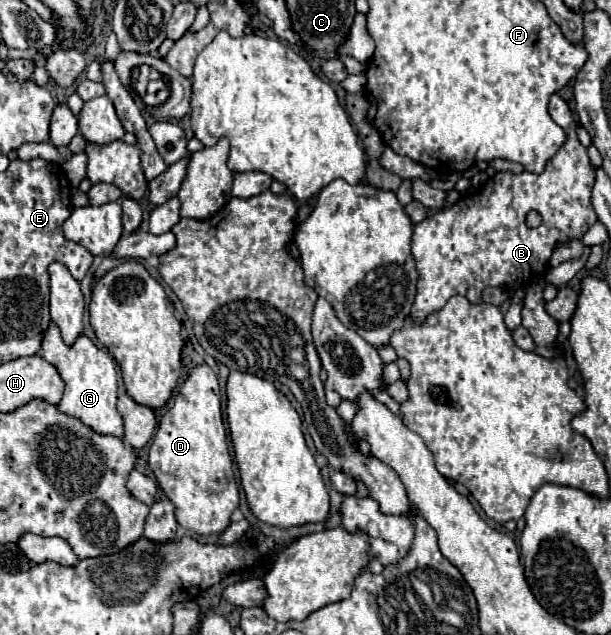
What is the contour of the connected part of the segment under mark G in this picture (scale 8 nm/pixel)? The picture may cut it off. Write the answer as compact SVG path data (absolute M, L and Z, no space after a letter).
M51 324L45 332L41 356L51 362L65 382L65 394L59 402L59 412L81 420L85 426L103 436L117 436L123 440L123 420L115 408L117 402L117 370L115 360L107 350L97 348L87 336L79 336L73 346L65 346L59 328Z

